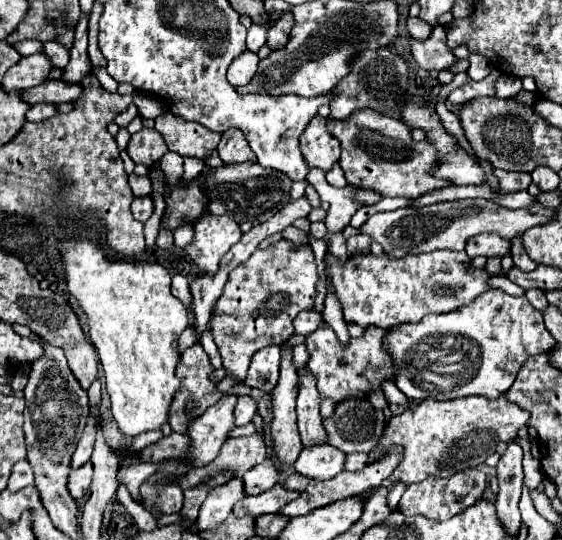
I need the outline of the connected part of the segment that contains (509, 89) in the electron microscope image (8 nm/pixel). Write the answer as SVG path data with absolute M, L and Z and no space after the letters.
M503 74L497 80L497 84L495 84L495 90L497 90L495 96L499 96L499 98L513 98L513 96L517 96L517 92L521 92L521 88L523 88L521 86L521 78Z

